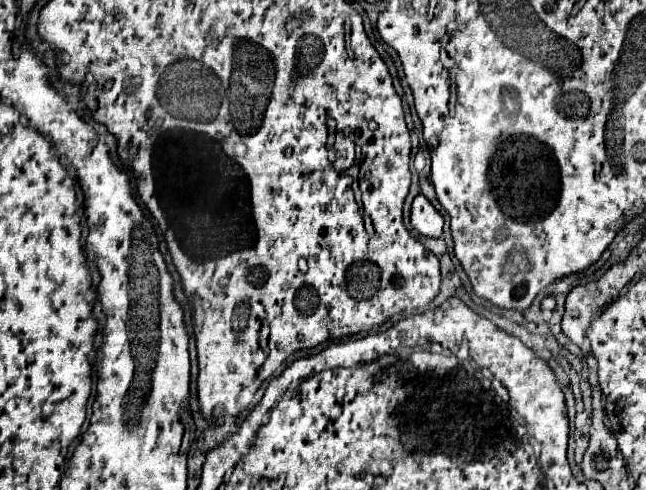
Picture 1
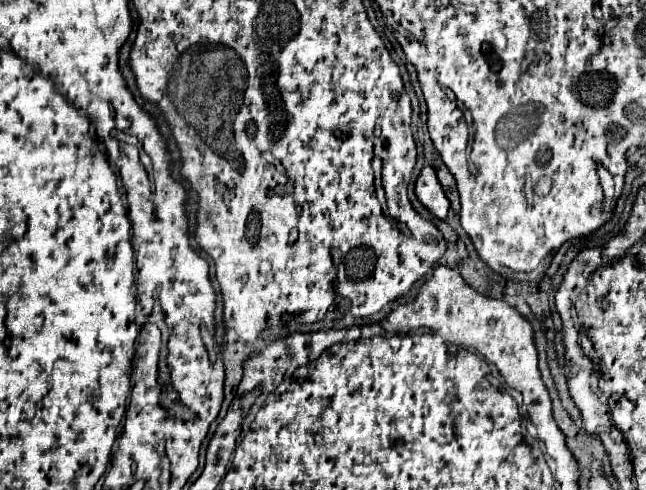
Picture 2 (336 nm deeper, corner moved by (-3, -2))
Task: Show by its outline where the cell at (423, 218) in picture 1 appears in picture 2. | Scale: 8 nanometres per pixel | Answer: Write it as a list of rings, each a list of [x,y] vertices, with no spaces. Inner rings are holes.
[[[424,166],[418,180],[416,180],[416,196],[418,200],[440,220],[446,220],[448,216],[448,210],[450,210],[450,200],[446,198],[438,178],[436,178],[436,172],[432,166]]]

